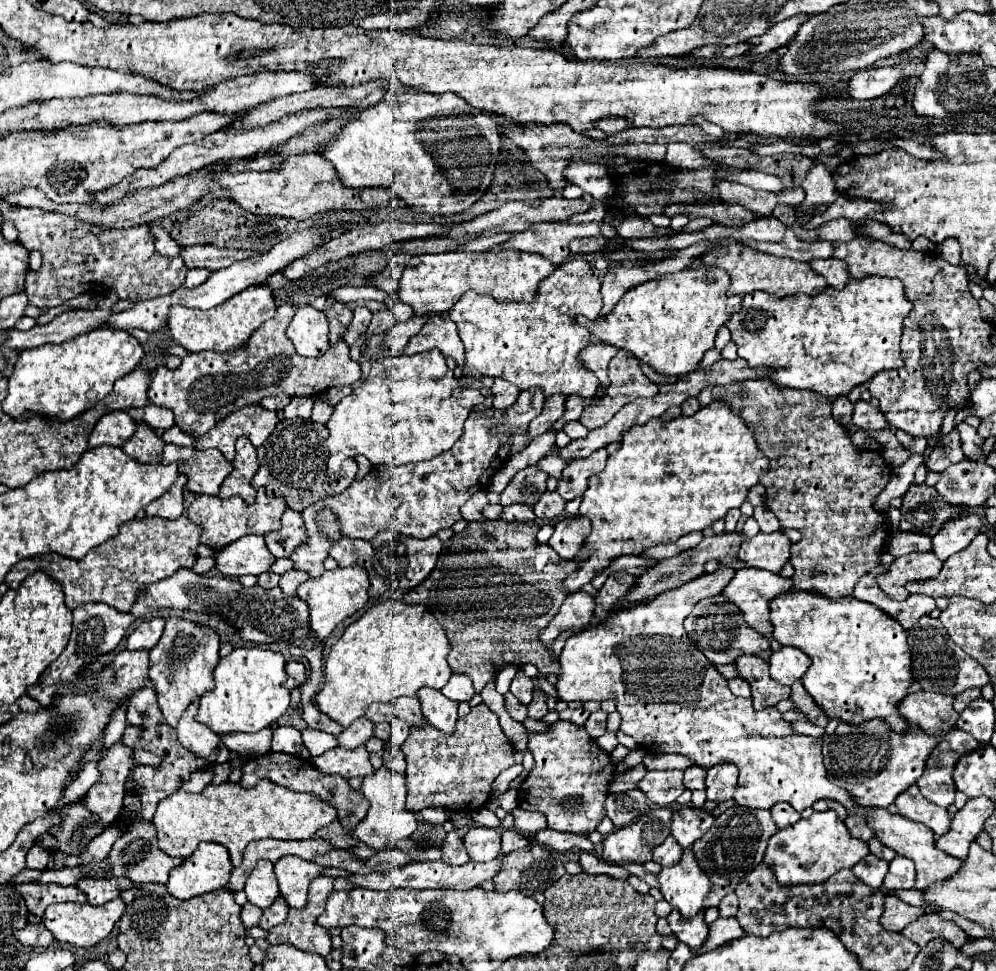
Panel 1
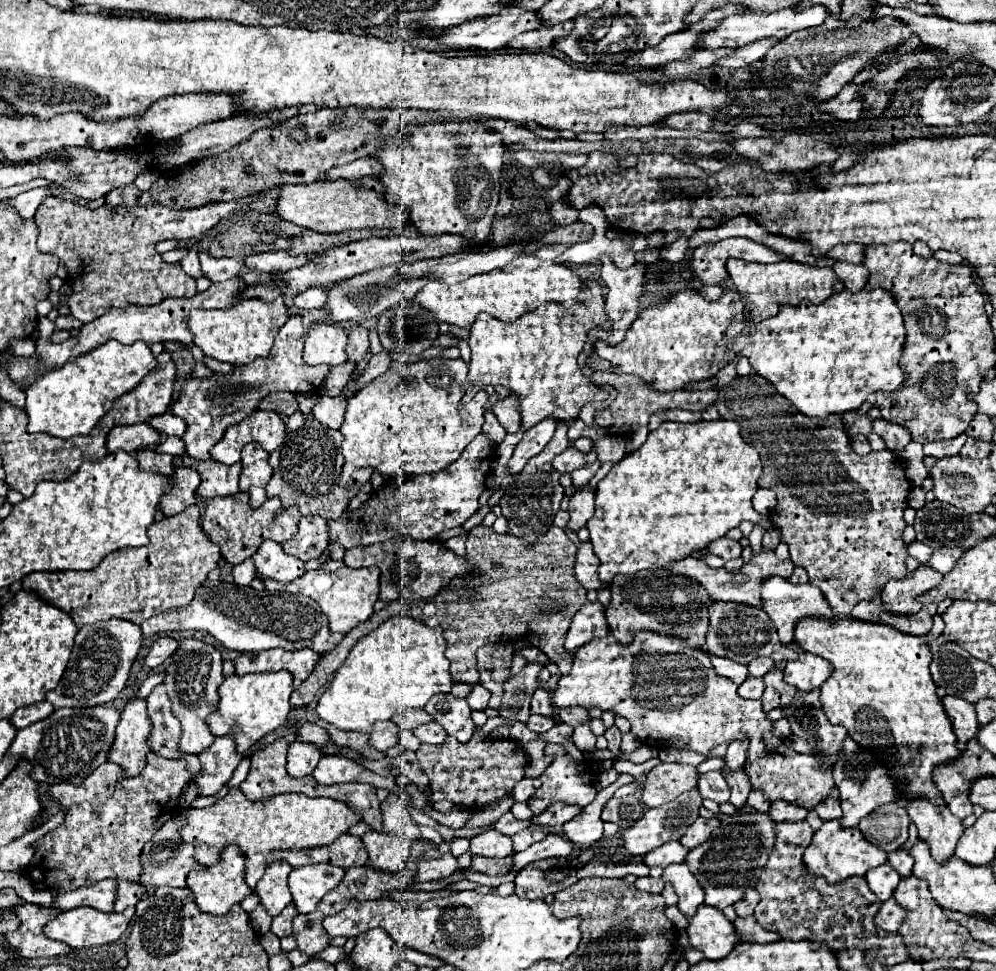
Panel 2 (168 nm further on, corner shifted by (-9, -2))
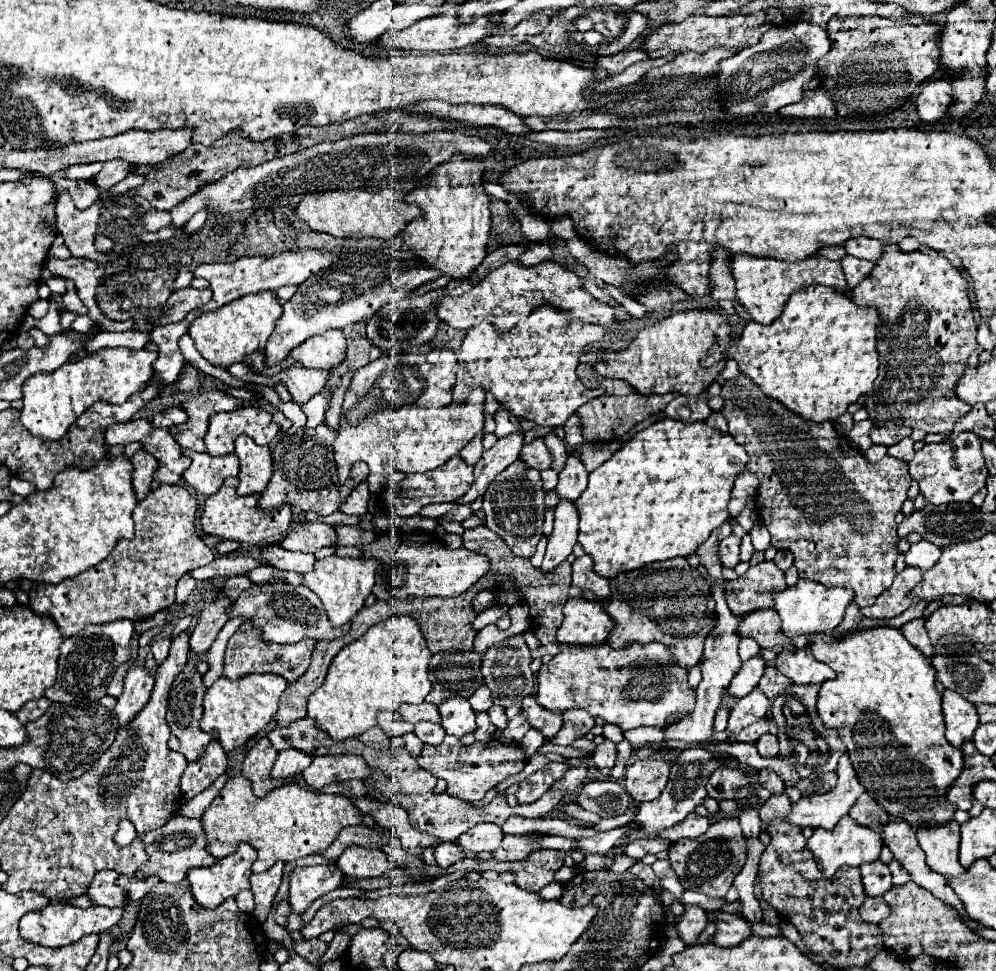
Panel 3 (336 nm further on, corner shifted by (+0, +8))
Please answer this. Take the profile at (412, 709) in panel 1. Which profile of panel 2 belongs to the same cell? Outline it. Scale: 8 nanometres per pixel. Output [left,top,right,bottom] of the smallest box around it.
[414,722,448,744]

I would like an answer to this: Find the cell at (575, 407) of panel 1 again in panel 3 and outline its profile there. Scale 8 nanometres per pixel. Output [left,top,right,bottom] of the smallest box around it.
[483,468,545,558]

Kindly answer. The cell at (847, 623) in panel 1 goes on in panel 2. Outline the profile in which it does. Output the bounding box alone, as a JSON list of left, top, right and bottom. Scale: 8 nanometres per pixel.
[794,618,962,806]

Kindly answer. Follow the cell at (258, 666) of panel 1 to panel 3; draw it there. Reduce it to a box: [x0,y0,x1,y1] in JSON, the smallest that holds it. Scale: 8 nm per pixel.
[201,674,287,752]

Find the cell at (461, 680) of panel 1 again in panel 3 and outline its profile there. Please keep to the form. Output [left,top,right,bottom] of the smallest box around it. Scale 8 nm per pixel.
[469,684,493,712]

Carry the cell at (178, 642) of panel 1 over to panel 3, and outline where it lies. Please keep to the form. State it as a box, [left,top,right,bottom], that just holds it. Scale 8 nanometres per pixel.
[167,660,215,762]

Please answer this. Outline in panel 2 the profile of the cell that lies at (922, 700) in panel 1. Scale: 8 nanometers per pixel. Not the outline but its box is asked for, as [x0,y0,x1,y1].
[942,696,980,750]

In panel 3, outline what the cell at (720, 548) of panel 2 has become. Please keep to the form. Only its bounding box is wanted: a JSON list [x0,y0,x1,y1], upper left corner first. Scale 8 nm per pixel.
[719,534,741,568]

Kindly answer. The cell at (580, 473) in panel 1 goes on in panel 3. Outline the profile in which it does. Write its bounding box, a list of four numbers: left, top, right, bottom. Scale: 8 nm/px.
[541,500,579,572]

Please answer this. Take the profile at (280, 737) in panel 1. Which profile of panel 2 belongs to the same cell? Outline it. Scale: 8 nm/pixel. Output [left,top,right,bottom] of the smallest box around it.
[286,742,322,778]

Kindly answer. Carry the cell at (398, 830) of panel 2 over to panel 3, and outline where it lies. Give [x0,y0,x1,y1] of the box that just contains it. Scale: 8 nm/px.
[337,846,391,878]

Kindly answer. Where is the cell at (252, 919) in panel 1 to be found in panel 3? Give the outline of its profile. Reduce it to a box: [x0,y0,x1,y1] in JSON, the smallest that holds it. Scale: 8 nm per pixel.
[201,776,371,872]

